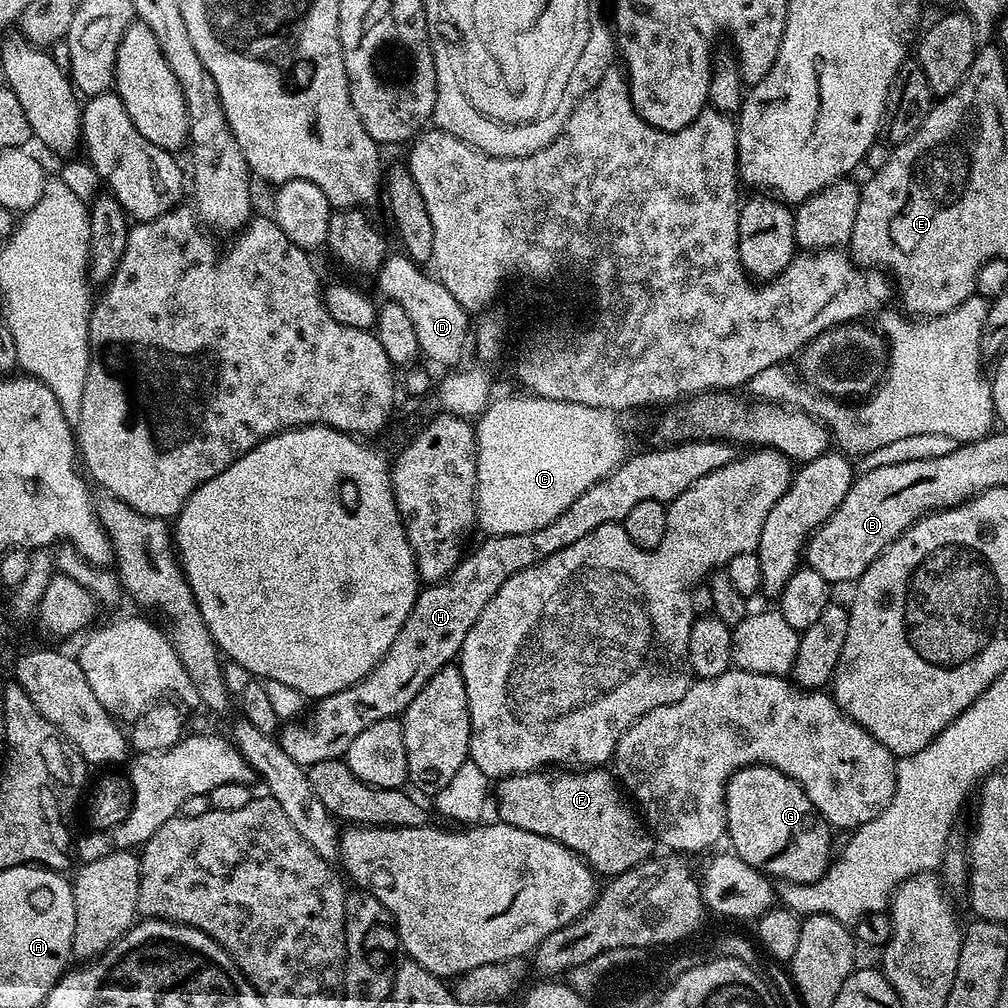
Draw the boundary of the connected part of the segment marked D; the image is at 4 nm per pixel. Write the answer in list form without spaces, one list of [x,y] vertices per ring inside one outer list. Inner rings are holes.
[[[389,255],[378,269],[380,292],[385,301],[402,306],[402,310],[406,310],[410,323],[418,334],[418,346],[425,361],[428,359],[436,364],[459,365],[463,361],[460,359],[464,356],[464,347],[467,344],[469,347],[470,344],[470,314],[439,279],[431,275],[428,277],[424,271],[421,265],[415,264],[408,256]]]

